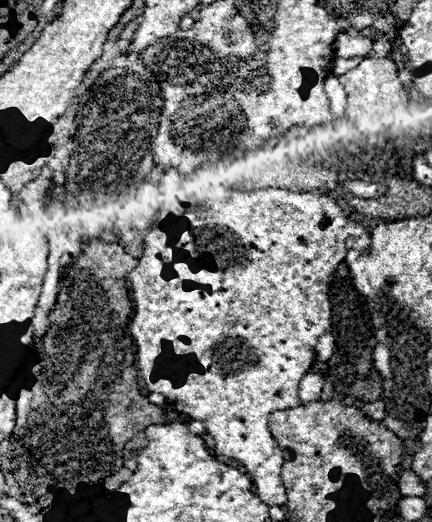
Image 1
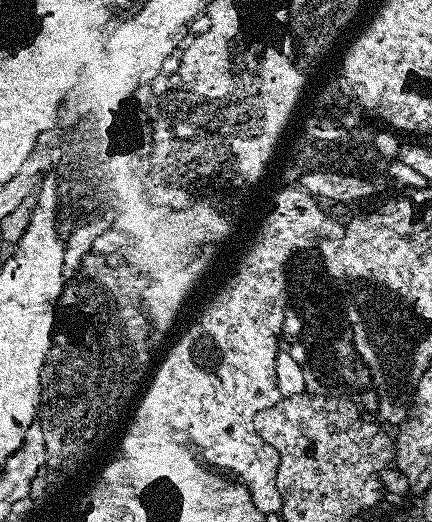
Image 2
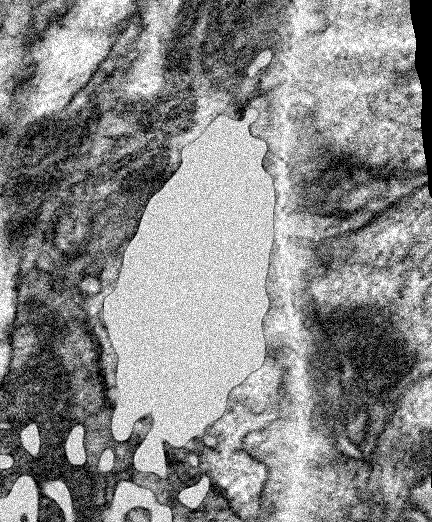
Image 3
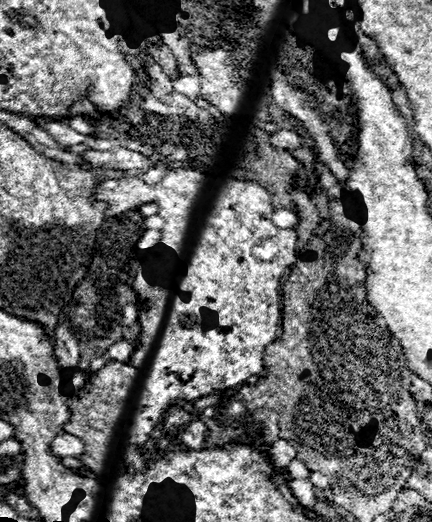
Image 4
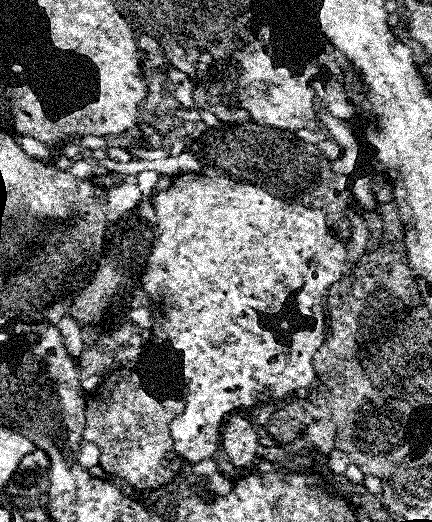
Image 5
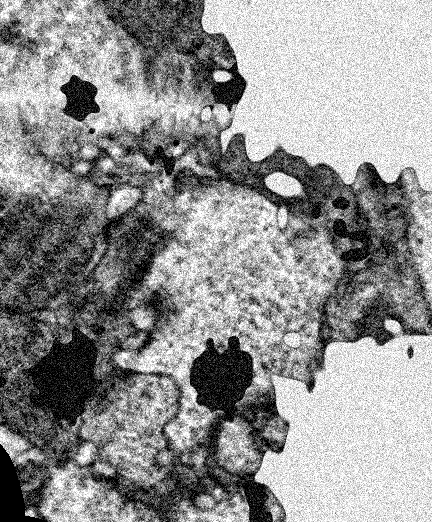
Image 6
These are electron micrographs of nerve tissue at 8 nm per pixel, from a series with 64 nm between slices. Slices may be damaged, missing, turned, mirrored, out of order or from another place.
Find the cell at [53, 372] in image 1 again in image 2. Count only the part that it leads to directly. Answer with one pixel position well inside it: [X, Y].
[102, 424]

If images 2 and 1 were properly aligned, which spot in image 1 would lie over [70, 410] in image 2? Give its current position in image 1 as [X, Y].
[44, 385]

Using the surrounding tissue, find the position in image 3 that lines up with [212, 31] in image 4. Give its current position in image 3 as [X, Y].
[208, 78]

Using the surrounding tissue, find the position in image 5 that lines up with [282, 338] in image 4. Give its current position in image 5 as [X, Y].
[329, 347]

